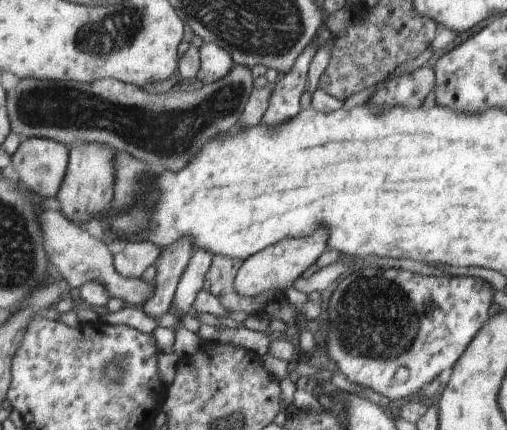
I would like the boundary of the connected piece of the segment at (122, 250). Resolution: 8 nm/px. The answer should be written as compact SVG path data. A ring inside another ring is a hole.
M129 239L112 251L112 265L119 276L137 279L149 268L160 253L152 242Z

